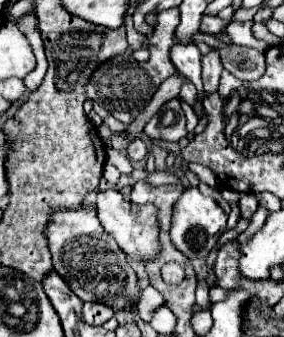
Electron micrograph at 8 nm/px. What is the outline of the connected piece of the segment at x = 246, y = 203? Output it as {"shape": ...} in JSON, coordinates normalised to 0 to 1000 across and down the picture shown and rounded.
{"shape":[[[852,576],[845,582],[845,629],[852,629],[852,647],[880,647],[908,617],[908,599],[901,599],[901,582],[894,576]]]}

